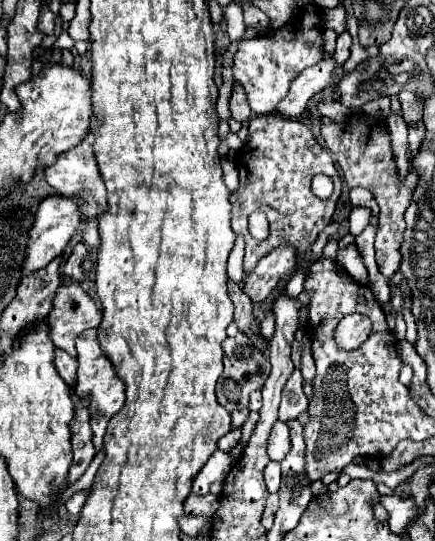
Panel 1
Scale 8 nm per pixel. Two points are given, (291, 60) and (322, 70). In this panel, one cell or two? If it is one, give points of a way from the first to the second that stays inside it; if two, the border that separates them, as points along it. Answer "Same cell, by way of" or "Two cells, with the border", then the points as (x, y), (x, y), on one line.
Two cells, with the border (276, 112), (277, 105), (285, 98), (291, 83), (299, 76), (299, 73), (322, 60)

